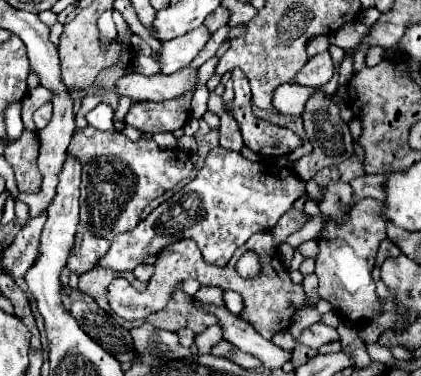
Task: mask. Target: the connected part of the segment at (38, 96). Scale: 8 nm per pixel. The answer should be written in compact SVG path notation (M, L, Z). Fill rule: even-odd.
M39 85L27 93L27 97L23 99L23 115L21 115L25 129L29 129L29 123L33 123L33 113L47 101L51 101L51 89L43 89Z

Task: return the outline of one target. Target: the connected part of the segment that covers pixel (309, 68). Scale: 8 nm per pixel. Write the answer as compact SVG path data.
M323 51L309 59L309 63L303 67L303 71L295 77L299 85L309 87L323 87L333 77L333 59L329 51Z

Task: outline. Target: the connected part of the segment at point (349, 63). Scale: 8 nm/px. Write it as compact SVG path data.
M353 49L351 51L347 51L347 59L341 63L341 71L339 71L339 81L343 83L343 85L347 85L349 83L349 79L351 79L351 75L353 75L353 59L351 59L351 55L353 55Z

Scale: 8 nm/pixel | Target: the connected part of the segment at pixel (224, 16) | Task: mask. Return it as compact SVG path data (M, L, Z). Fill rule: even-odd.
M219 7L219 9L215 9L213 13L209 13L205 17L205 25L209 27L211 33L215 33L219 27L223 27L223 25L229 23L229 17L231 17L231 11L227 7Z

